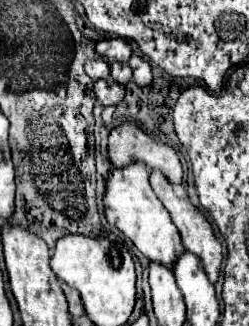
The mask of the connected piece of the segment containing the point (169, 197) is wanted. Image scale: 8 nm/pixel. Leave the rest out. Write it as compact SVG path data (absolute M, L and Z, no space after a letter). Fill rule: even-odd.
M152 172L152 174L150 174L150 184L152 184L152 190L154 190L154 194L158 196L158 200L160 200L160 202L164 204L164 208L170 212L172 222L178 226L180 236L182 236L182 244L186 246L188 252L194 252L194 254L202 260L202 266L204 266L204 272L208 274L208 280L210 280L212 284L216 284L218 274L220 274L220 266L222 266L222 244L218 242L212 224L204 218L204 214L202 214L196 206L190 204L190 200L178 198L178 196L174 194L172 184L164 178L162 172Z

